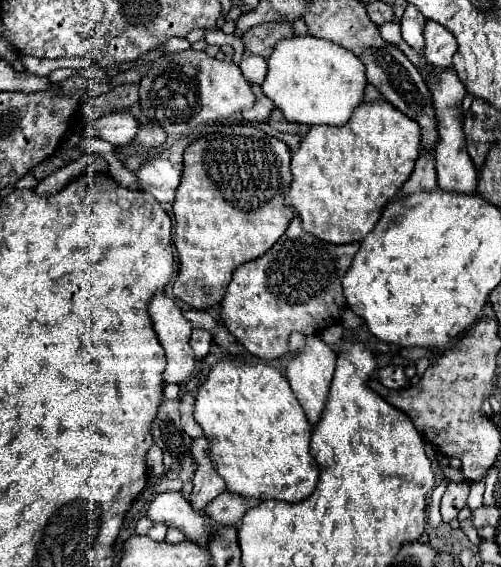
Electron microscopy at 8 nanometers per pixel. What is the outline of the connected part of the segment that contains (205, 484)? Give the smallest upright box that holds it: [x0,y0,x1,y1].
[190,437,226,515]

